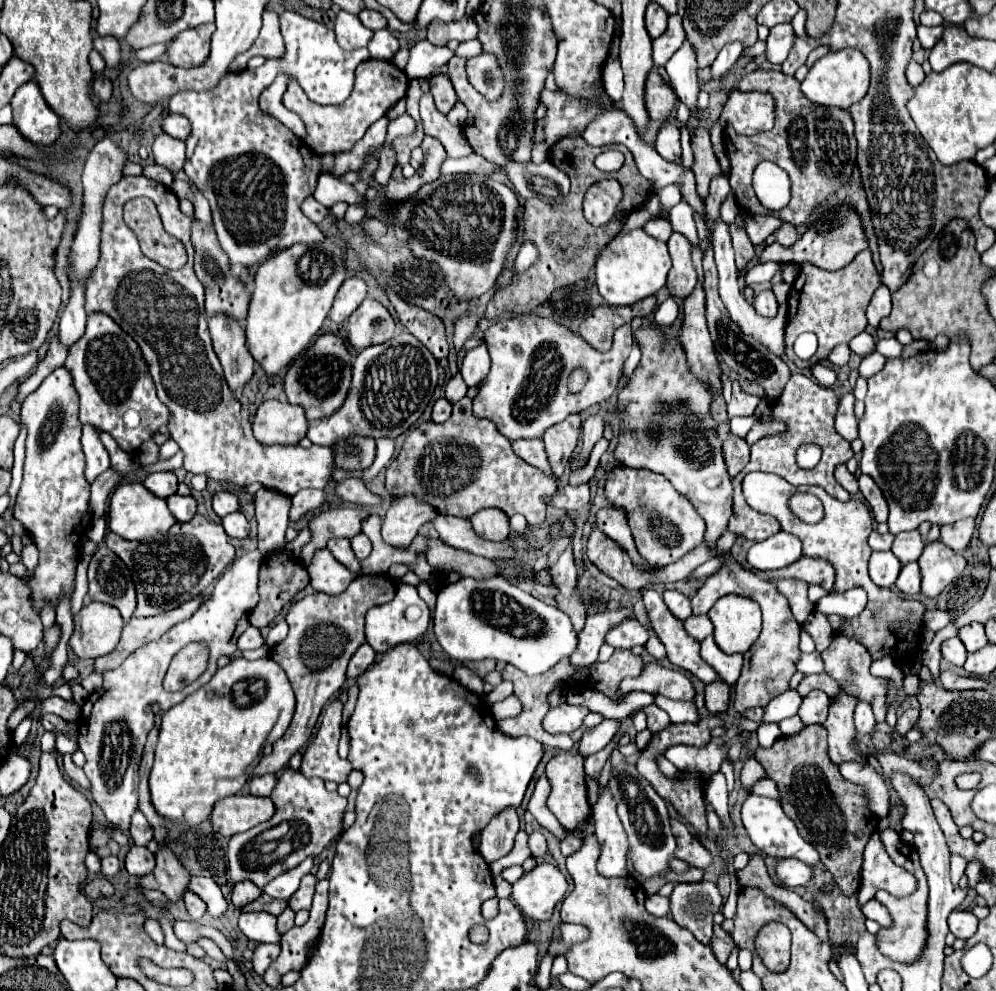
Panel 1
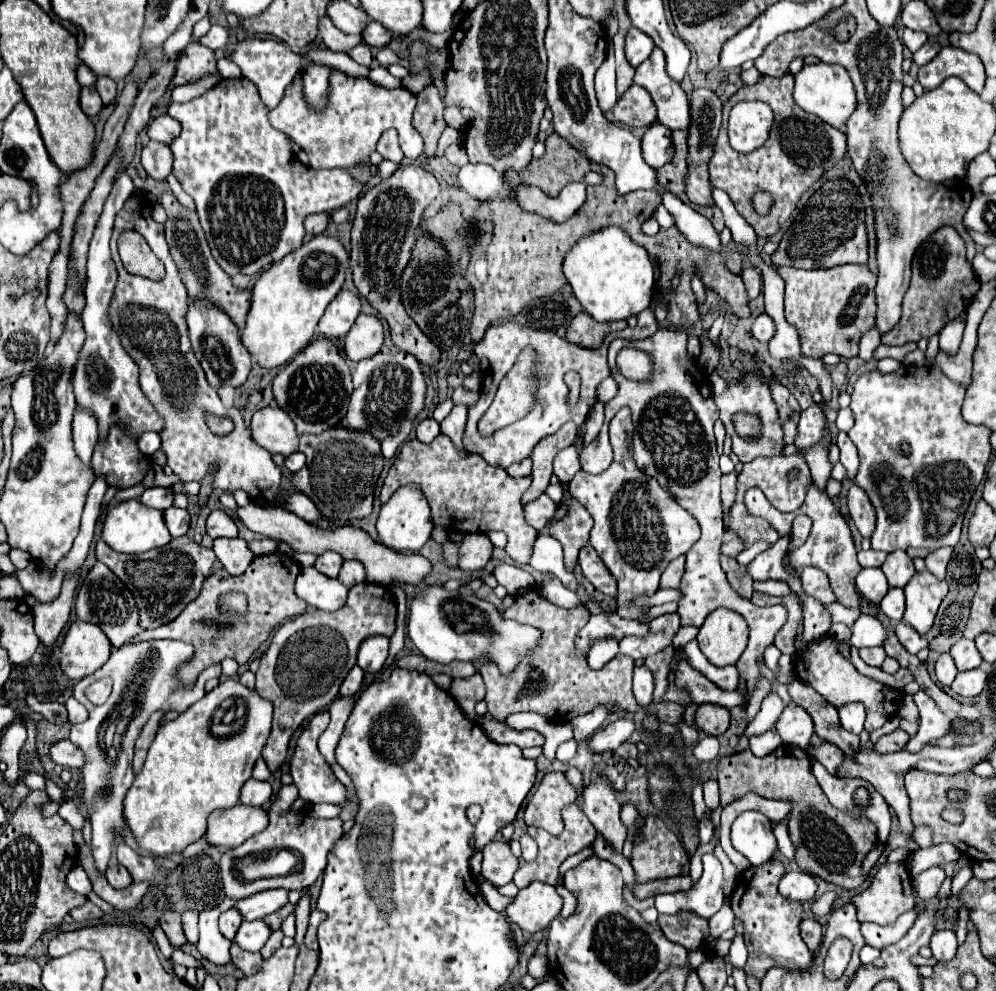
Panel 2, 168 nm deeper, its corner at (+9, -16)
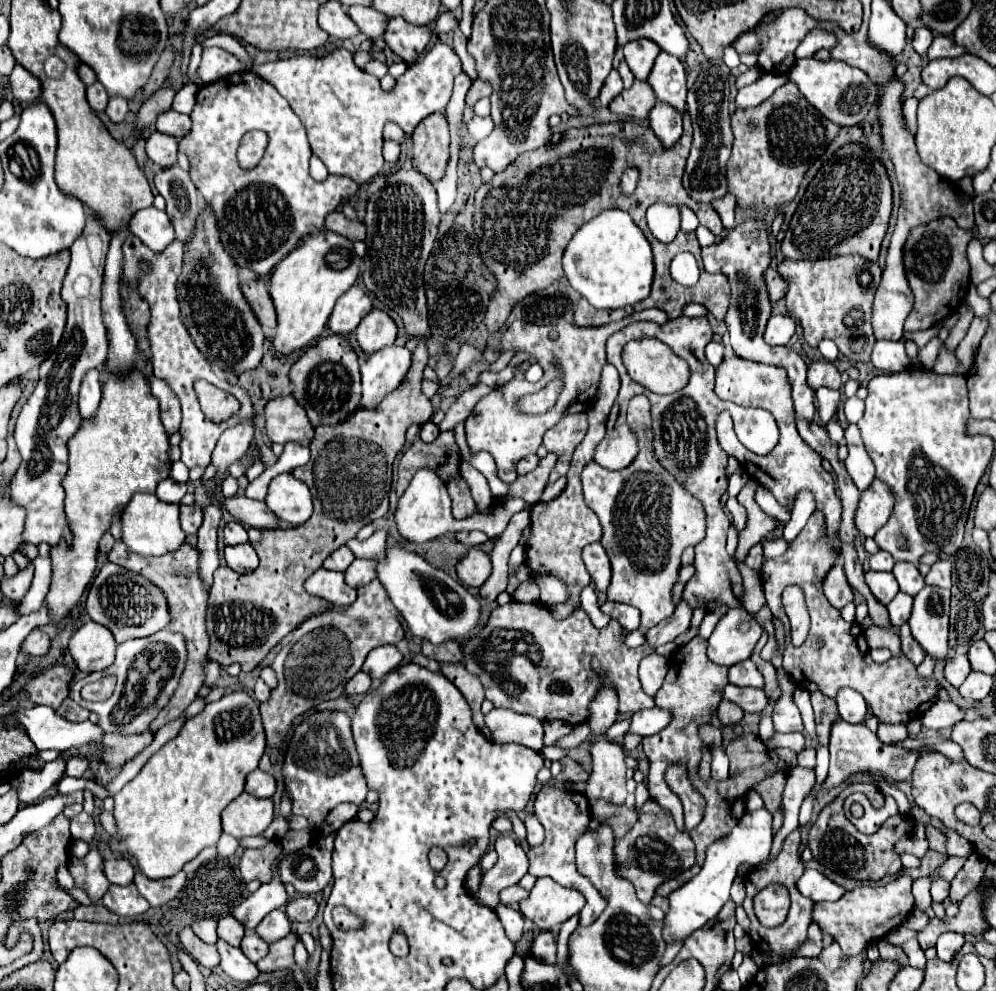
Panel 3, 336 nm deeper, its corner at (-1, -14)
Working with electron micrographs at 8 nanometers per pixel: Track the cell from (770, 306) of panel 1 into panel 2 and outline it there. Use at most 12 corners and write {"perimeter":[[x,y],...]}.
{"perimeter":[[768,314],[754,320],[752,334],[758,342],[768,342],[776,326]]}

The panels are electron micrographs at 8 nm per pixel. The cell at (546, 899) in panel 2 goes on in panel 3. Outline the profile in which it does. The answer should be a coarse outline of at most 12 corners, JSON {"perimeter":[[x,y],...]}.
{"perimeter":[[538,878],[520,912],[552,930],[584,908],[580,892]]}

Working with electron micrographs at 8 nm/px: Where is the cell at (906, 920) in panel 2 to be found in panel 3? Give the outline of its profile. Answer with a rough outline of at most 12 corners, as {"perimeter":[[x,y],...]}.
{"perimeter":[[944,880],[932,884],[932,904],[948,898],[950,884]]}

